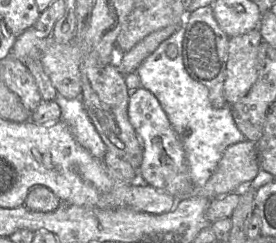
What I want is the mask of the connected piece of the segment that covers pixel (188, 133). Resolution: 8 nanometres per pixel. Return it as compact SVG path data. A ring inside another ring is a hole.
M183 22L183 24L177 28L175 33L160 43L158 48L139 65L135 72L138 74L141 80L141 86L151 91L157 97L162 108L166 112L172 127L182 140L193 185L194 187L201 187L212 176L224 151L230 145L238 142L244 142L247 139L236 126L231 113L231 106L226 104L225 107L215 108L211 104L208 88L204 84L194 80L185 69L183 60L184 34L185 28ZM171 44L175 44L178 49L178 54L175 59L169 58L166 54L166 49Z

